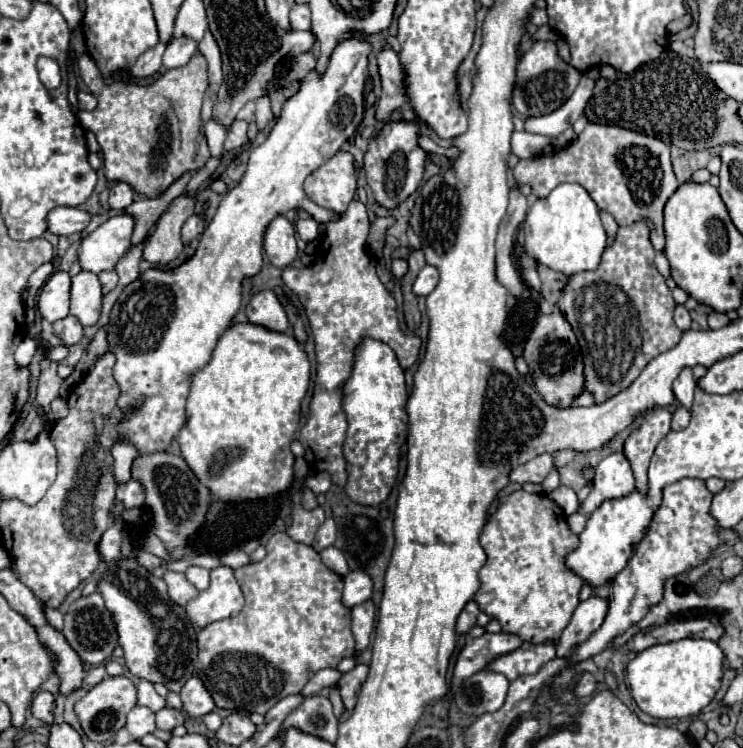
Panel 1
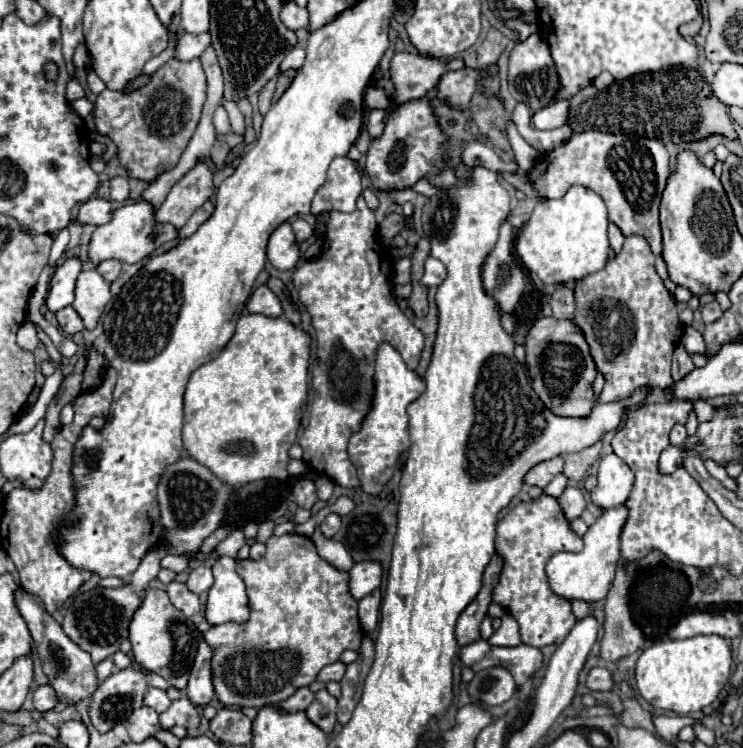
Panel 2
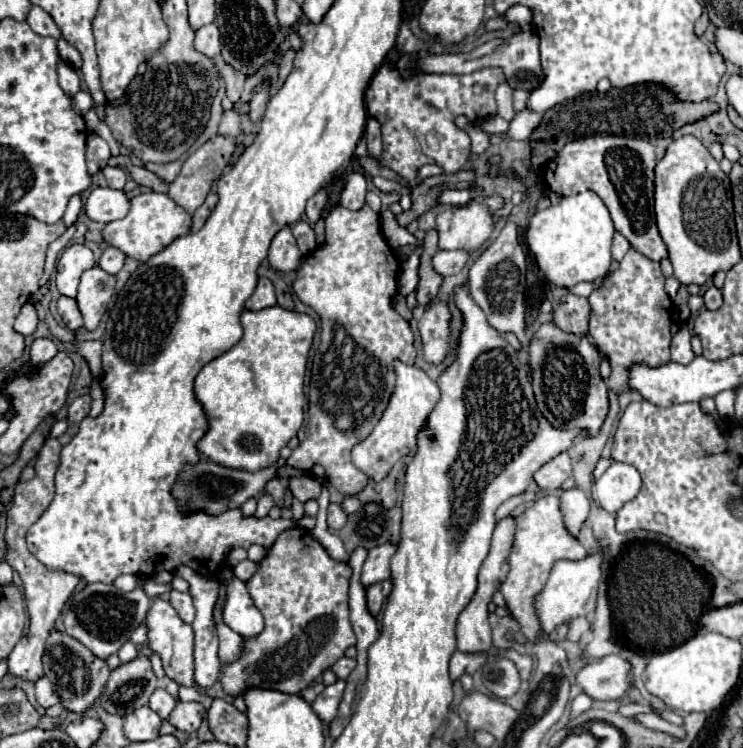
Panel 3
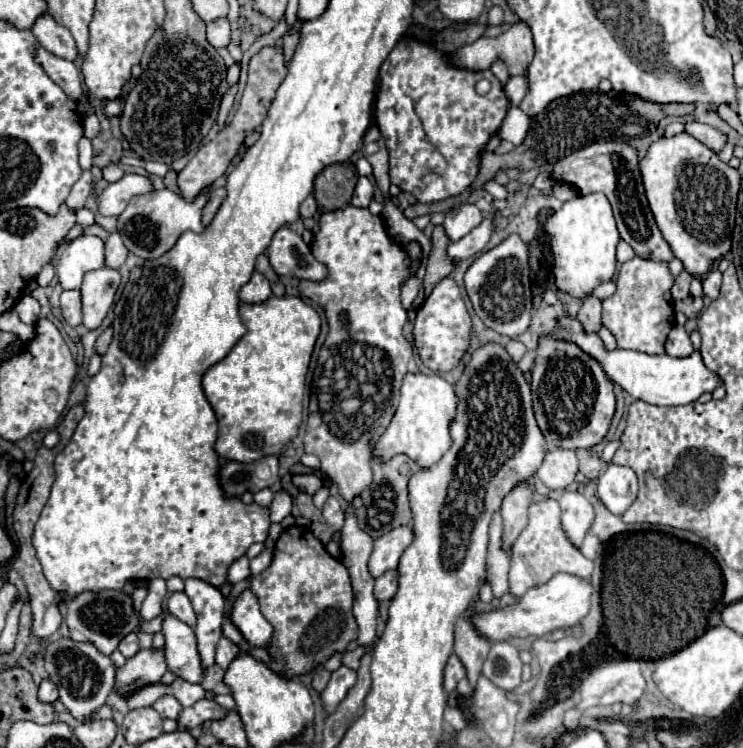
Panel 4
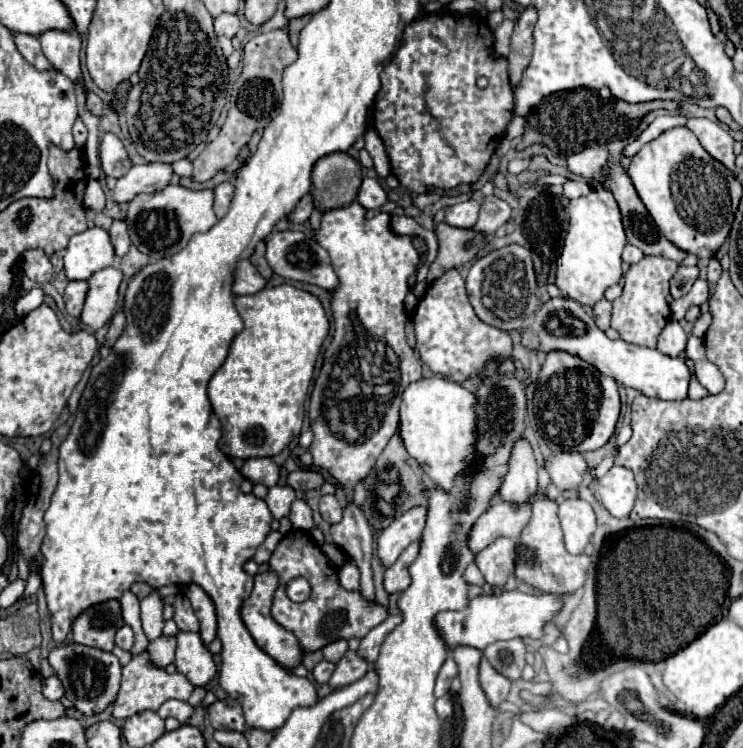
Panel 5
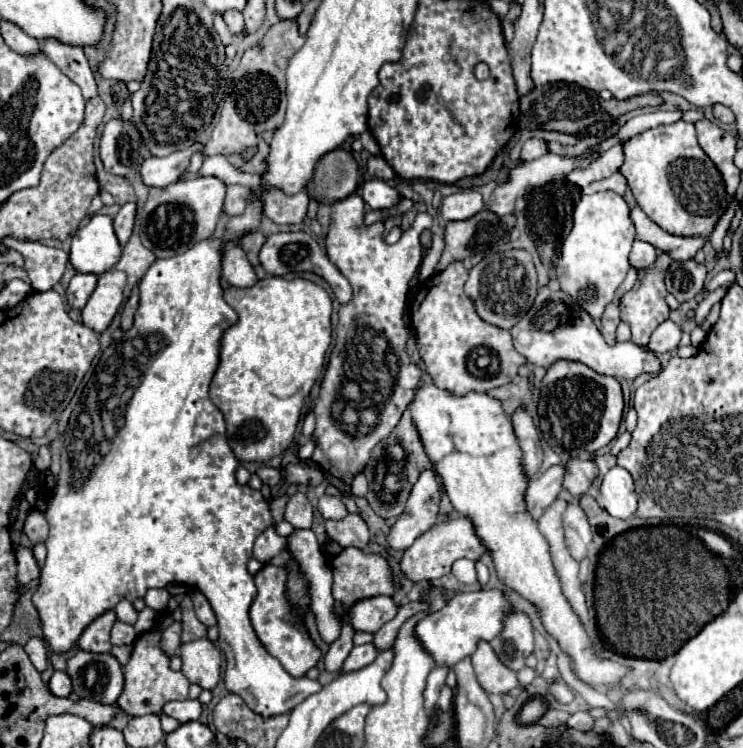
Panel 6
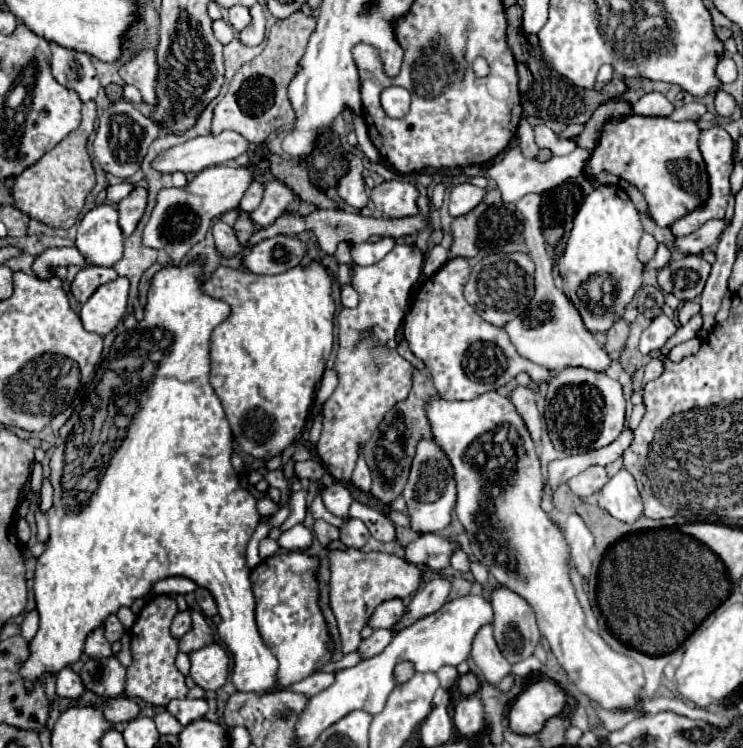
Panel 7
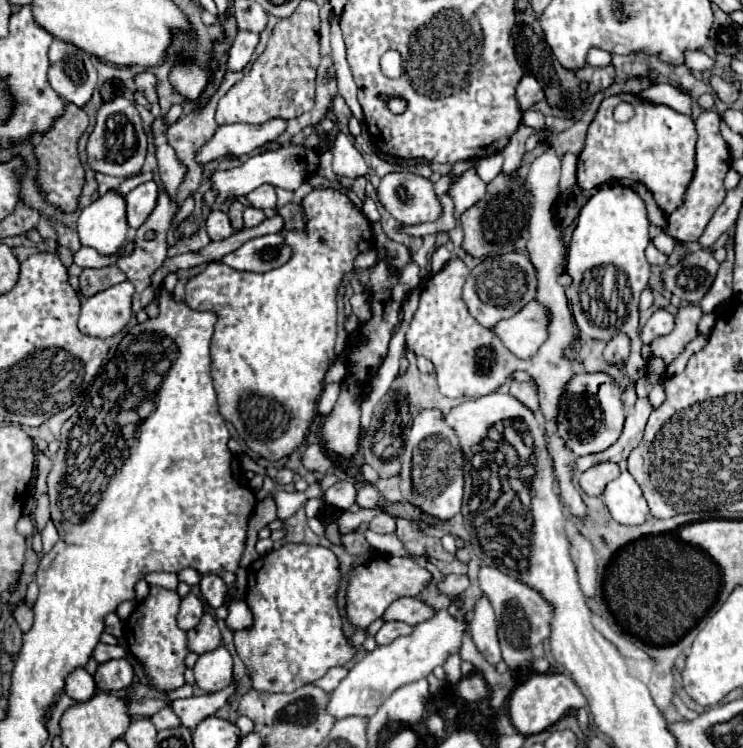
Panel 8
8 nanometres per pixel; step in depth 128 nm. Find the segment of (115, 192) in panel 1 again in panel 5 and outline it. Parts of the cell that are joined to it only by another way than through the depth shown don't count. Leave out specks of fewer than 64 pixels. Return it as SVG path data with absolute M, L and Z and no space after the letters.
M106 134L102 138L102 142L100 142L100 162L102 162L104 174L112 176L112 178L120 178L132 168L130 158L128 158L120 138L114 136L114 134Z

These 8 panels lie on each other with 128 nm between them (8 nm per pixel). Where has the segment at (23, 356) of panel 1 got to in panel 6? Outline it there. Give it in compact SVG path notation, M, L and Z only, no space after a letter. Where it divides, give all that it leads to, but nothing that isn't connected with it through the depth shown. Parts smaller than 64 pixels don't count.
M6 238L4 244L22 254L24 270L34 292L48 292L62 278L68 254L60 248L52 248L42 242L20 242L14 238Z

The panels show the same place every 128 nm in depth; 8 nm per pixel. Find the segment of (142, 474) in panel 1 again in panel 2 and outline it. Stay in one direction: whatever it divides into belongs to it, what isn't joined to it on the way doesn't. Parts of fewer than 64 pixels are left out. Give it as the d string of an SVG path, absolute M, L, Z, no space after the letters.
M180 458L174 464L168 464L162 472L156 498L160 506L160 524L166 530L162 544L170 554L192 558L202 542L220 526L230 500L230 488L224 486L206 466L200 466L192 458Z

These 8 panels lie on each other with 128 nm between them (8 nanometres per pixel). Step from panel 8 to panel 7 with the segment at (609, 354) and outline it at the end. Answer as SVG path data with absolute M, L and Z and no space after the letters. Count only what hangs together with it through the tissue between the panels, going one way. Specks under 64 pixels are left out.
M620 318L620 320L616 320L614 324L612 324L612 328L606 332L606 350L608 350L608 354L612 354L612 356L618 356L620 354L620 350L624 348L624 344L626 344L626 338L628 338L628 324Z

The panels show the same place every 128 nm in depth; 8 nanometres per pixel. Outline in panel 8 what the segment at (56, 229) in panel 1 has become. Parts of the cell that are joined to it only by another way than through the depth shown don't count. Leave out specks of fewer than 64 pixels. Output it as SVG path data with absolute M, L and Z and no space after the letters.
M276 118L266 122L264 126L248 126L248 124L224 124L216 130L216 134L196 152L194 160L198 164L208 164L218 158L240 158L242 154L250 154L266 142L274 140L282 134L286 122Z

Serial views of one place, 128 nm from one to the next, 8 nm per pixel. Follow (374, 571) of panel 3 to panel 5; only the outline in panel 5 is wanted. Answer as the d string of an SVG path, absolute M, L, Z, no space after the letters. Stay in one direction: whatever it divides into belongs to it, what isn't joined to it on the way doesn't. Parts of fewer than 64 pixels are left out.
M424 506L412 508L408 510L408 514L402 514L400 518L396 518L396 522L392 522L378 534L378 560L384 568L392 566L404 548L420 540L424 518Z

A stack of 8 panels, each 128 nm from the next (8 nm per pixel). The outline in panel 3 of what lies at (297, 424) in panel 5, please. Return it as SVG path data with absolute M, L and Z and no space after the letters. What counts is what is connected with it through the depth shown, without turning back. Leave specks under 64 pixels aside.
M272 306L272 308L264 308L264 310L258 310L258 312L252 312L252 310L244 310L242 316L240 316L240 324L242 324L242 338L236 346L232 346L228 352L220 354L218 358L214 358L212 362L208 362L196 376L194 380L194 396L196 400L202 404L204 408L204 414L206 414L206 420L208 420L208 430L206 434L196 442L196 448L200 454L204 454L208 460L220 464L220 466L226 466L226 468L234 468L234 470L246 470L246 472L258 472L262 468L268 468L272 464L278 462L280 458L280 450L298 434L300 426L302 426L302 420L304 420L304 372L306 372L306 362L308 362L308 352L310 352L310 346L312 346L312 338L314 338L314 332L316 332L316 324L310 316L306 314L298 314L298 312L290 312L290 310L284 310L280 306Z

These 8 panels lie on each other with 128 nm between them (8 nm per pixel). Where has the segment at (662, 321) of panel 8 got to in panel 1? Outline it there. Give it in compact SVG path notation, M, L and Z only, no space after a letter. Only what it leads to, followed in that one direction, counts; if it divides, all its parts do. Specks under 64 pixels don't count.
M682 370L680 376L674 382L674 394L676 398L690 410L692 408L692 398L696 390L696 380L692 378L692 370Z

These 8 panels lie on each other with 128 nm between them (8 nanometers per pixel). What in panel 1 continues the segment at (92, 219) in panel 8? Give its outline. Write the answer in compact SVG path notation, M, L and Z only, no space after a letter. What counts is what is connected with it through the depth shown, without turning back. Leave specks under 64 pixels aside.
M54 272L40 292L40 316L48 322L56 322L68 316L70 306L70 276L68 272Z

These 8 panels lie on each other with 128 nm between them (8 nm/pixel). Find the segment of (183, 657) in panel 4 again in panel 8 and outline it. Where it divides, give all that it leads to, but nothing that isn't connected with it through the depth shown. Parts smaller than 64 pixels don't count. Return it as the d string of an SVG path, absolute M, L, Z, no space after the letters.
M224 646L204 652L194 664L196 684L204 692L218 692L232 682L232 656Z

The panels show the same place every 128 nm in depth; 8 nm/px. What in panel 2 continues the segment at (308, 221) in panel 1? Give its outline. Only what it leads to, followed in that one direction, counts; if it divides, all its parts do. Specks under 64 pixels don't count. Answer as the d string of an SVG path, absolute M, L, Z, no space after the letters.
M296 218L296 220L292 222L292 230L294 230L298 242L304 242L306 238L312 236L312 226L310 226L306 220L302 220L302 218Z

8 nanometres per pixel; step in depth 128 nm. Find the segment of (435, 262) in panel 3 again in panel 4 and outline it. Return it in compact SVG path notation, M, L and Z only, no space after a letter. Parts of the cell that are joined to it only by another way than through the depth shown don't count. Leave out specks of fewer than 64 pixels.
M484 220L476 230L466 234L460 242L452 242L448 246L448 258L452 262L460 262L460 260L468 260L476 256L490 240L490 234L492 234L492 222Z

